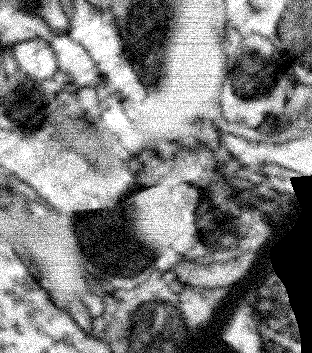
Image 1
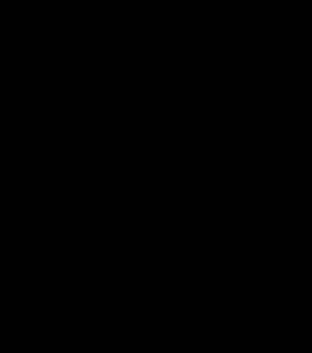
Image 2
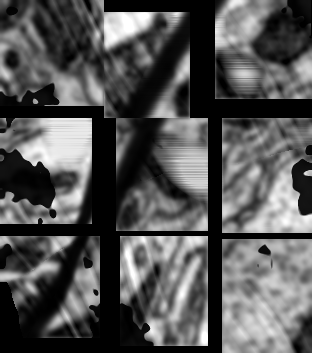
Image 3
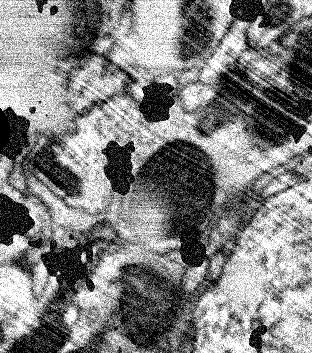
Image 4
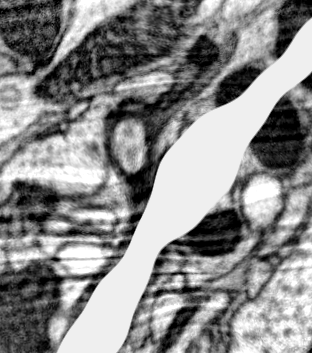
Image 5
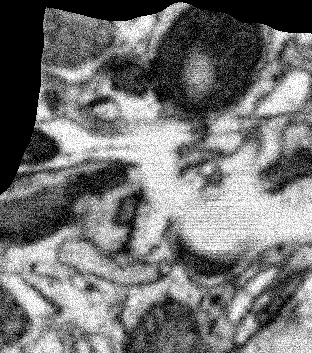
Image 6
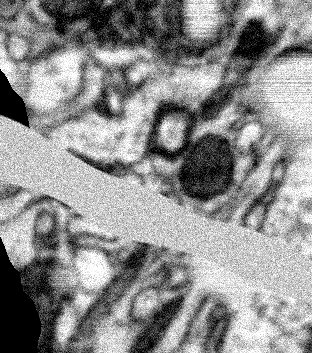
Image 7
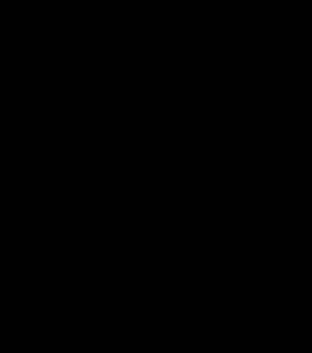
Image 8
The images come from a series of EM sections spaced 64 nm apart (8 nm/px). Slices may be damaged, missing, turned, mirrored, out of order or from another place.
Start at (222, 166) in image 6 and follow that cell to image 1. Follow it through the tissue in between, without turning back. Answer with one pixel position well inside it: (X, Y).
(113, 115)

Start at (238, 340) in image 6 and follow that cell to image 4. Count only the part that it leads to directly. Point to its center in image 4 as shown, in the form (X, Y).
(215, 269)

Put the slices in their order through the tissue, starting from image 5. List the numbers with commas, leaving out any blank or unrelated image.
5, 7, 3, 4, 1, 6

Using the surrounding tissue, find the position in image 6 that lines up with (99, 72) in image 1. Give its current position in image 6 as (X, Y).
(272, 97)

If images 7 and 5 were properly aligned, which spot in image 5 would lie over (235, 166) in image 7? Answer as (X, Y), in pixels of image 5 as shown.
(250, 233)

